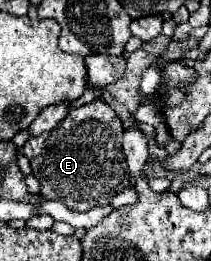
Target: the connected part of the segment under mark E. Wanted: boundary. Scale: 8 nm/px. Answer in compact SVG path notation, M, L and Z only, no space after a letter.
M101 99L73 109L57 127L31 137L23 155L33 167L33 175L41 183L41 195L61 201L73 211L89 211L109 205L109 201L129 187L129 169L121 149L123 125L115 111Z

